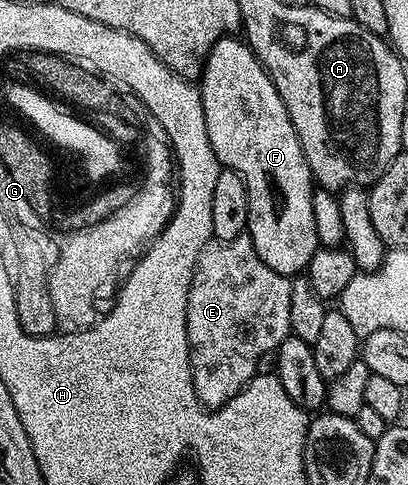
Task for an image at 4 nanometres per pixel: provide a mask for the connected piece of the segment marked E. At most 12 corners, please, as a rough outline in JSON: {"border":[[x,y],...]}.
{"border":[[249,234],[200,249],[194,397],[232,401],[290,334],[287,276]]}

